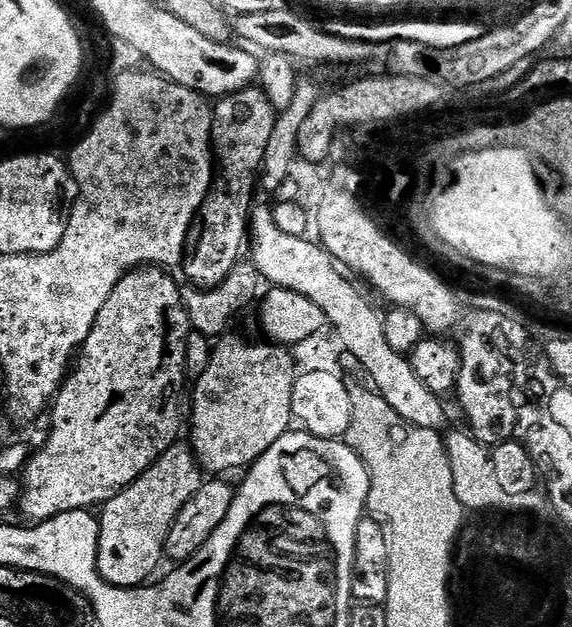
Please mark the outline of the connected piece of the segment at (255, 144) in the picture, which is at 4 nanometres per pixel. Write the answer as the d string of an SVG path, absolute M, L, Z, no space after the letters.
M259 86L243 88L229 96L221 96L212 109L212 147L218 161L218 171L212 181L212 189L204 205L196 213L196 221L188 232L188 241L184 247L182 269L189 285L199 289L216 288L227 278L229 272L241 261L240 250L245 249L246 237L250 232L250 213L254 207L252 187L258 184L262 165L266 158L266 146L270 134L274 133L278 112L271 106L269 98Z

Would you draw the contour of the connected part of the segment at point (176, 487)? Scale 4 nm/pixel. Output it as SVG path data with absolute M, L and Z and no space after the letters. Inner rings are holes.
M177 442L137 480L99 509L100 537L96 565L100 577L116 588L139 588L165 559L164 543L174 518L194 498L202 483L202 469L189 445Z

